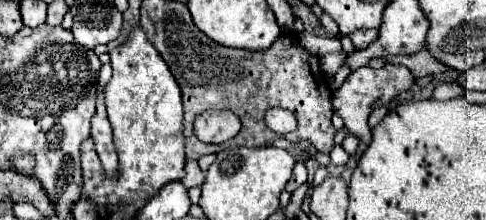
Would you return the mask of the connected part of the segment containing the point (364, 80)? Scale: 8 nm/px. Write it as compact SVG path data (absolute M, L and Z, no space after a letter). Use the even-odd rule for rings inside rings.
M384 65L380 69L372 67L360 67L348 75L344 85L334 93L332 107L334 111L344 119L346 129L356 135L362 143L370 143L370 127L368 127L368 115L386 103L390 103L398 93L408 91L410 85L414 83L414 77L408 67L404 65Z

